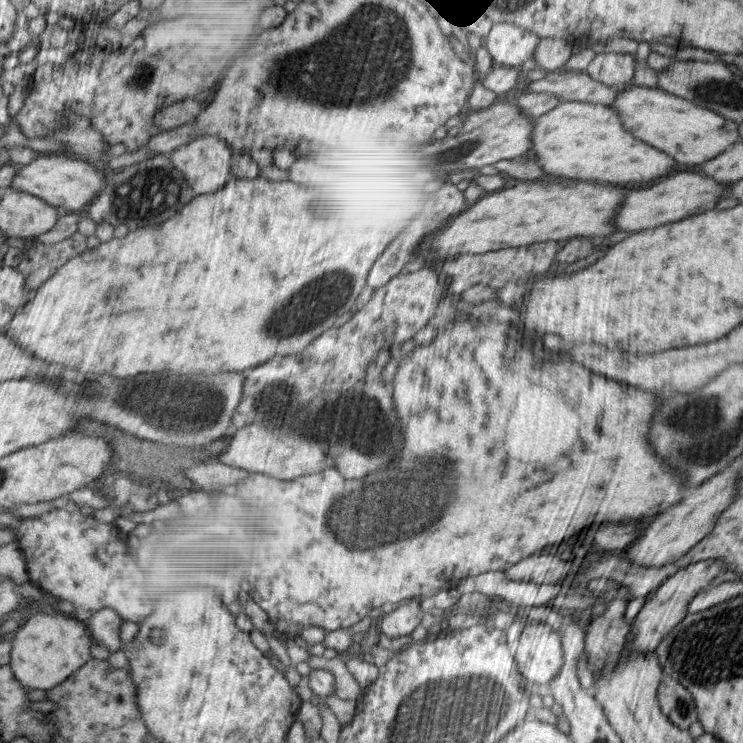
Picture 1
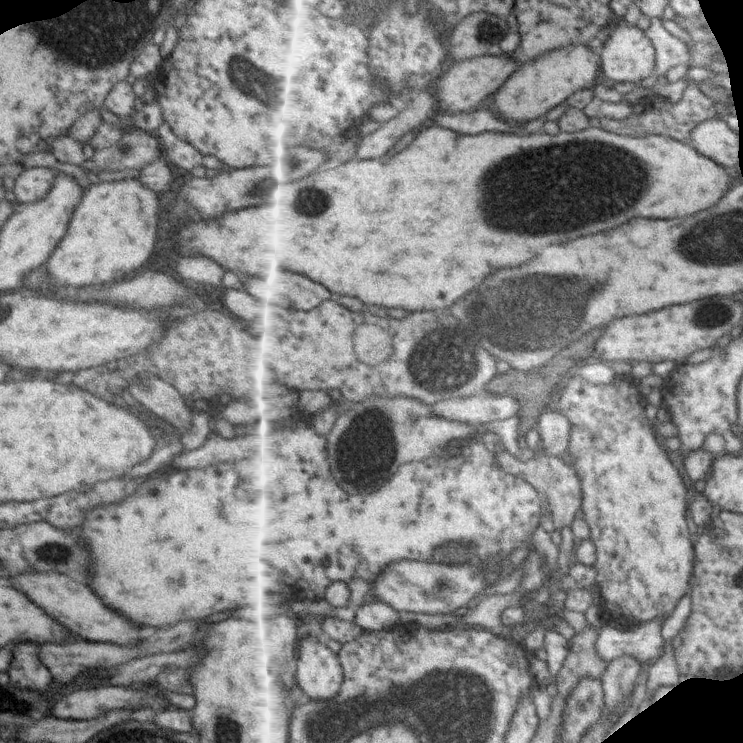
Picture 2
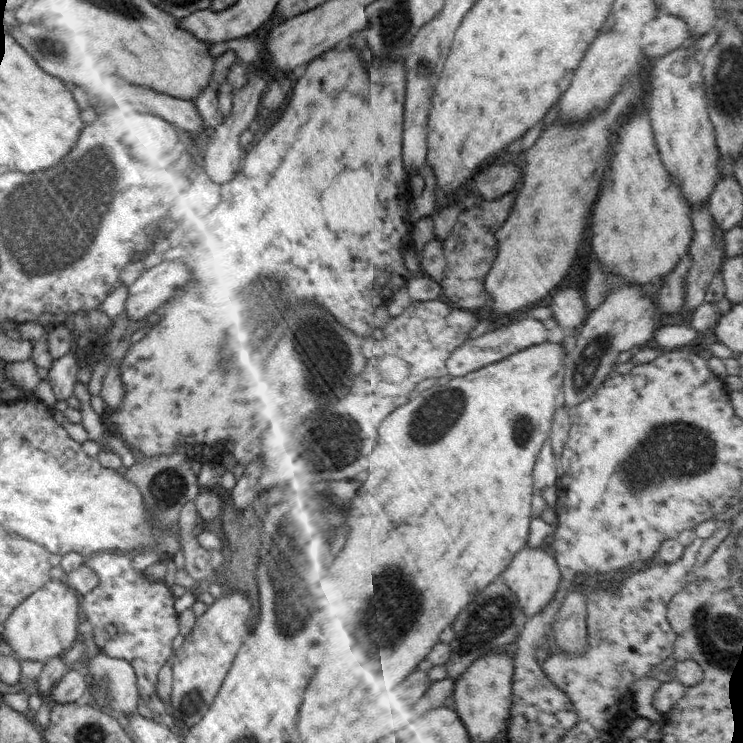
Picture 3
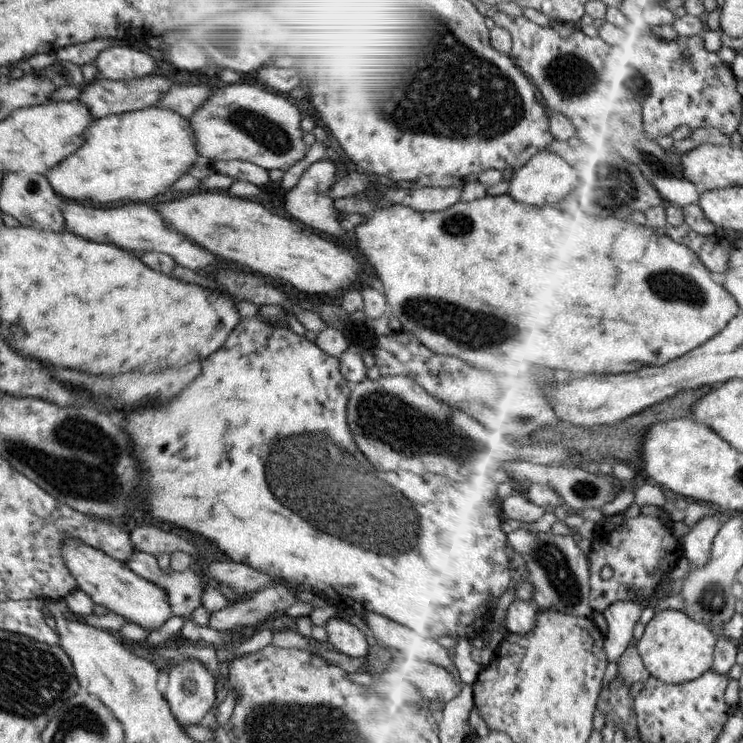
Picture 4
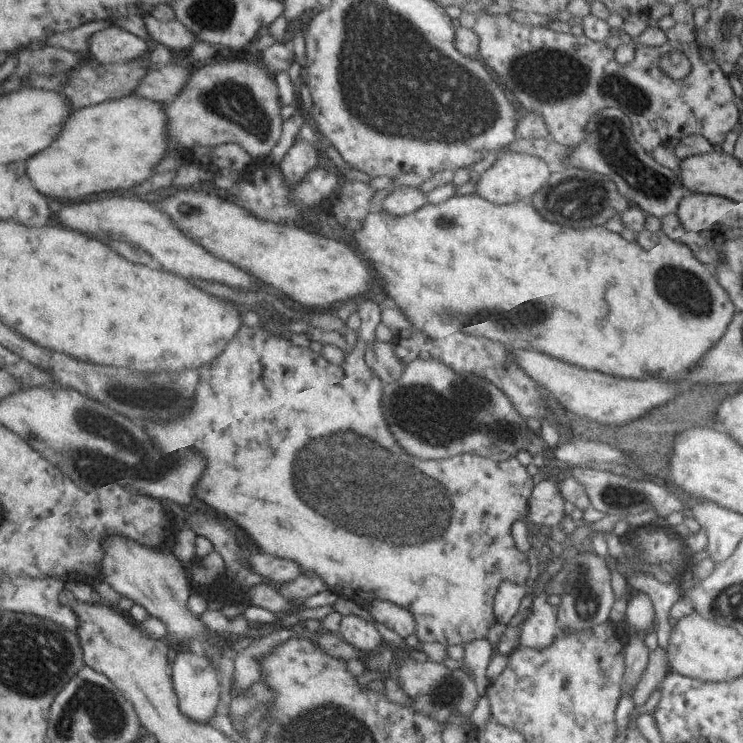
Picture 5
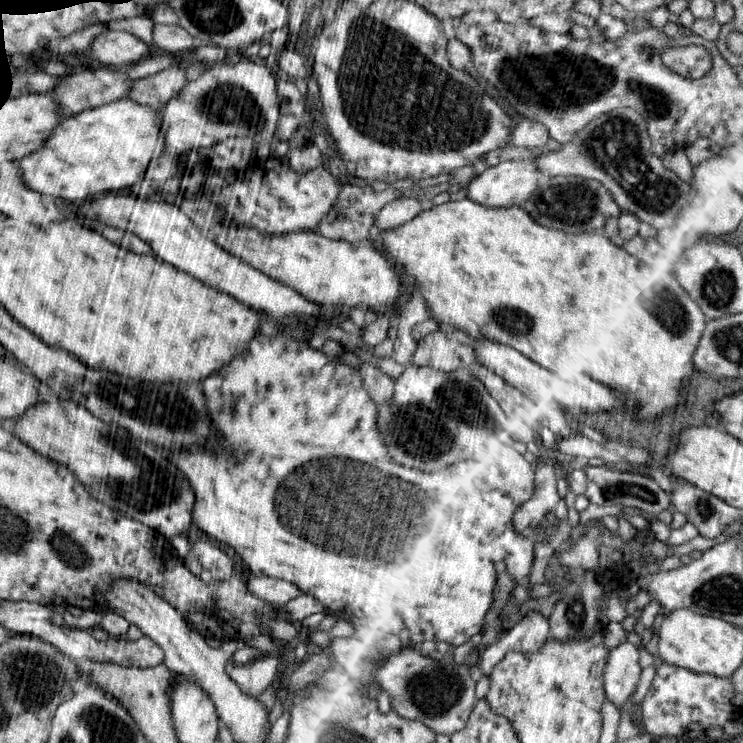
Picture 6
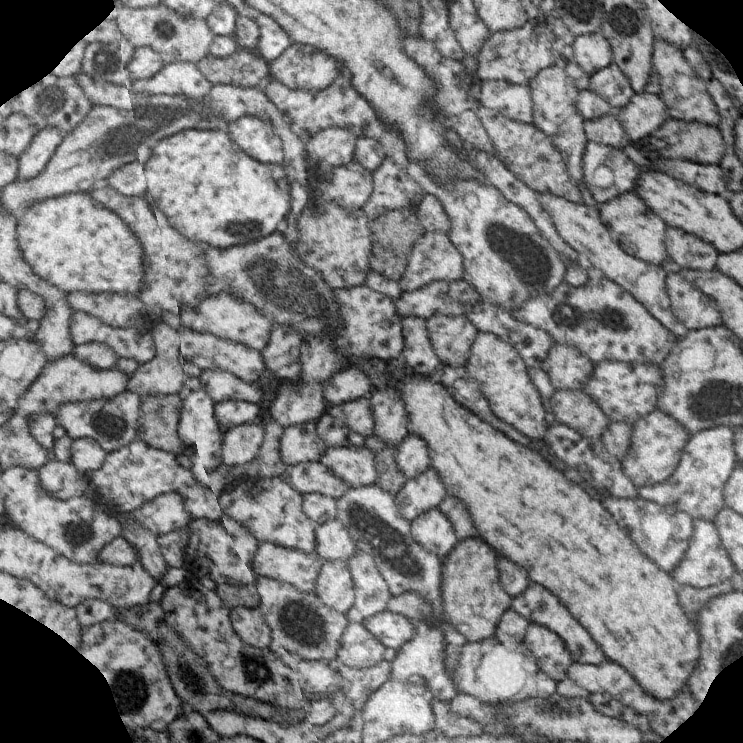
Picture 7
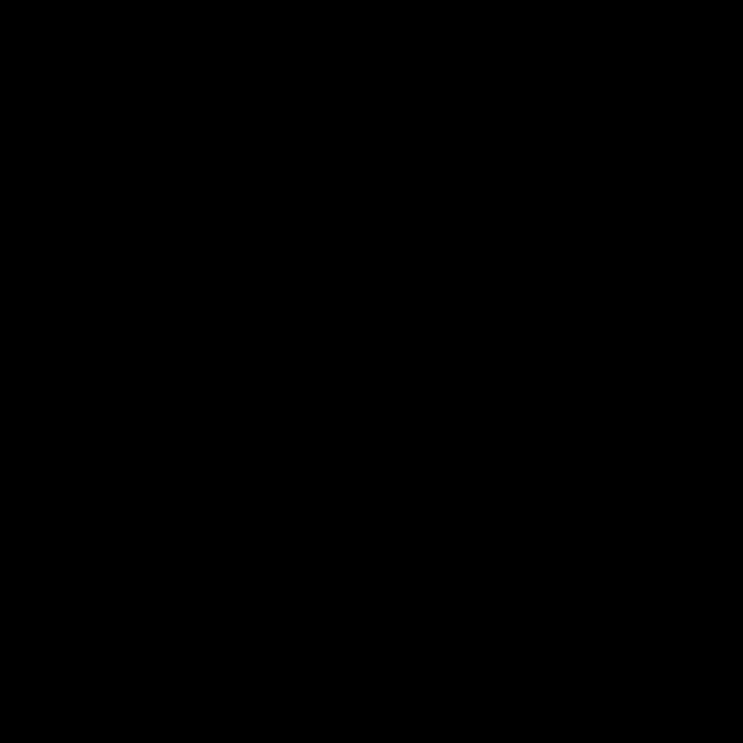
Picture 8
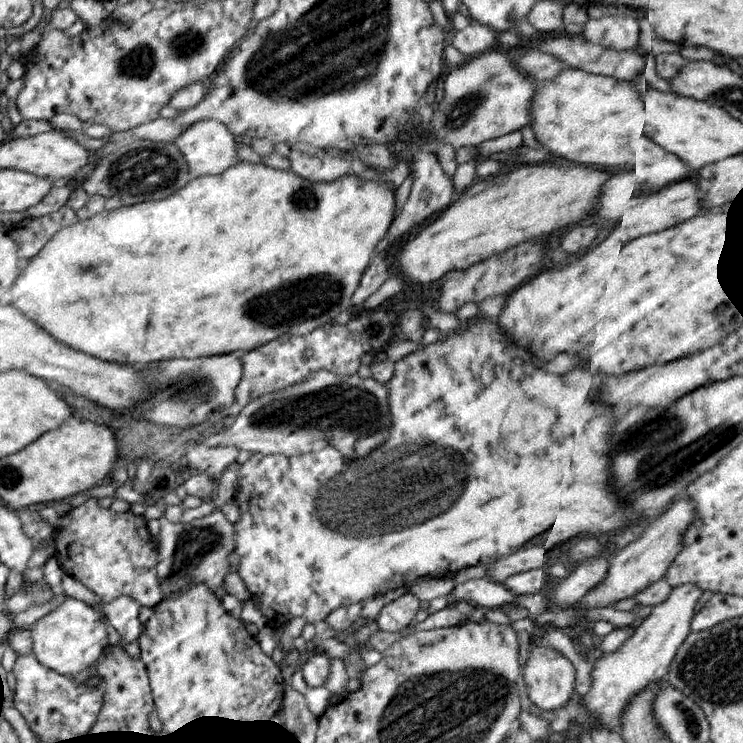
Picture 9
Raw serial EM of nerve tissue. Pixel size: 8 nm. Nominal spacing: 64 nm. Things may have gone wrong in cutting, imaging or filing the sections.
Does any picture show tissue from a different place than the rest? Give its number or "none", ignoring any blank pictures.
7

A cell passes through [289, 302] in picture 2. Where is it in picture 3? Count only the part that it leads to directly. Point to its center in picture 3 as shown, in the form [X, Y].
[486, 349]

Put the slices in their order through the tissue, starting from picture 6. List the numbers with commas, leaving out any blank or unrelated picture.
6, 5, 4, 9, 1, 3, 2

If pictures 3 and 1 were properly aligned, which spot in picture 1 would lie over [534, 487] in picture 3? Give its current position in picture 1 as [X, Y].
[283, 180]

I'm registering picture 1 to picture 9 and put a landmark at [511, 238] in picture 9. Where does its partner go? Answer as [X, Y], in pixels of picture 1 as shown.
[519, 236]

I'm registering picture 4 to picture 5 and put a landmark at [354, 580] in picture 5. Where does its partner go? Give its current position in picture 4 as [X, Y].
[339, 587]

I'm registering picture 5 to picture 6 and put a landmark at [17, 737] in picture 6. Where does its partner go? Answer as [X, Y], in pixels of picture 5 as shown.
[17, 720]

